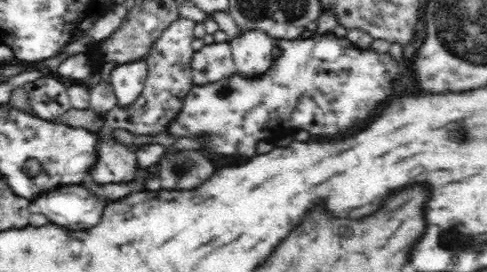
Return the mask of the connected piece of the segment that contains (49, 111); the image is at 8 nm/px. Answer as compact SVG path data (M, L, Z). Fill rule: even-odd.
M46 75L37 81L26 83L24 90L28 94L34 116L38 118L53 122L72 109L67 87L57 76Z

